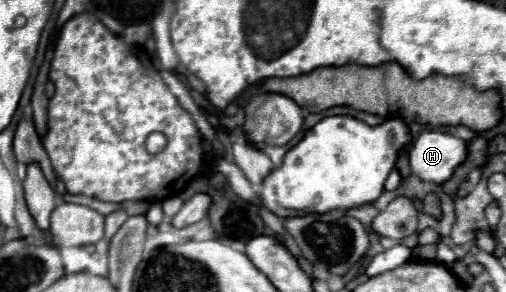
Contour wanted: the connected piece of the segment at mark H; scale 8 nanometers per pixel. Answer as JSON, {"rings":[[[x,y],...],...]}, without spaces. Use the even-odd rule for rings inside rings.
{"rings":[[[422,130],[408,148],[410,170],[424,182],[446,182],[466,160],[466,142],[438,130]]]}

